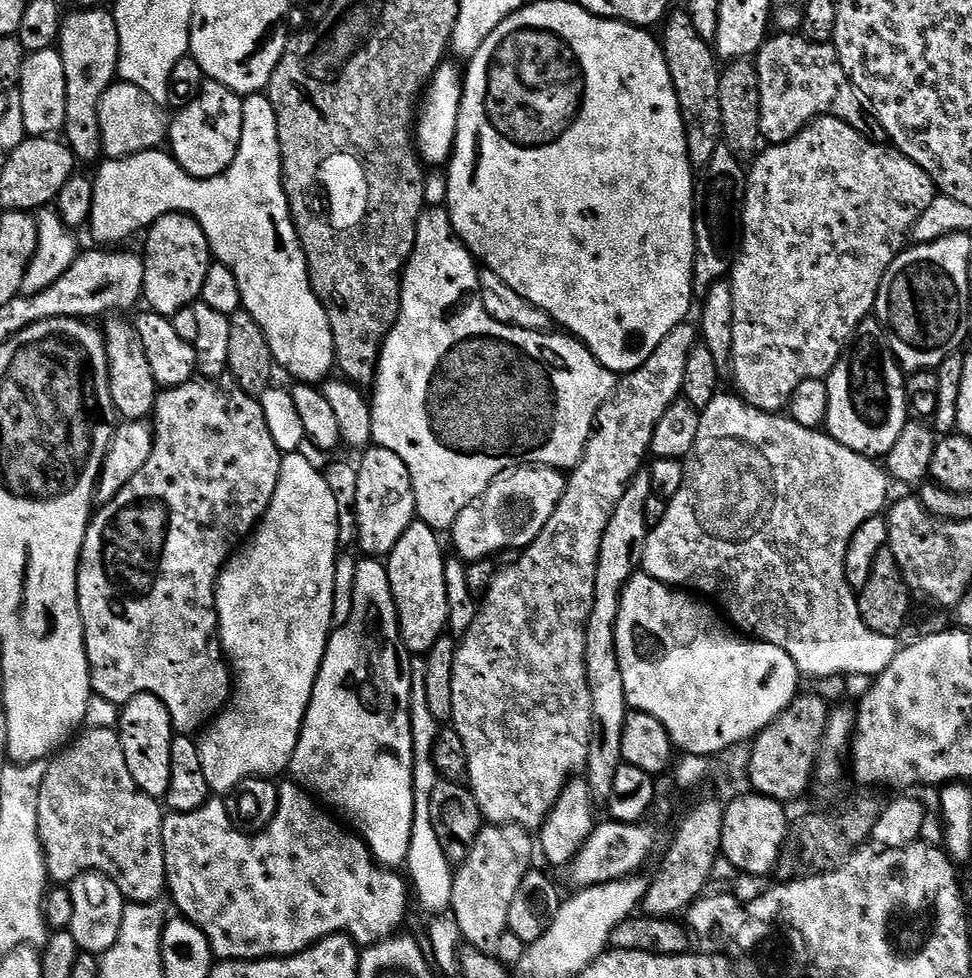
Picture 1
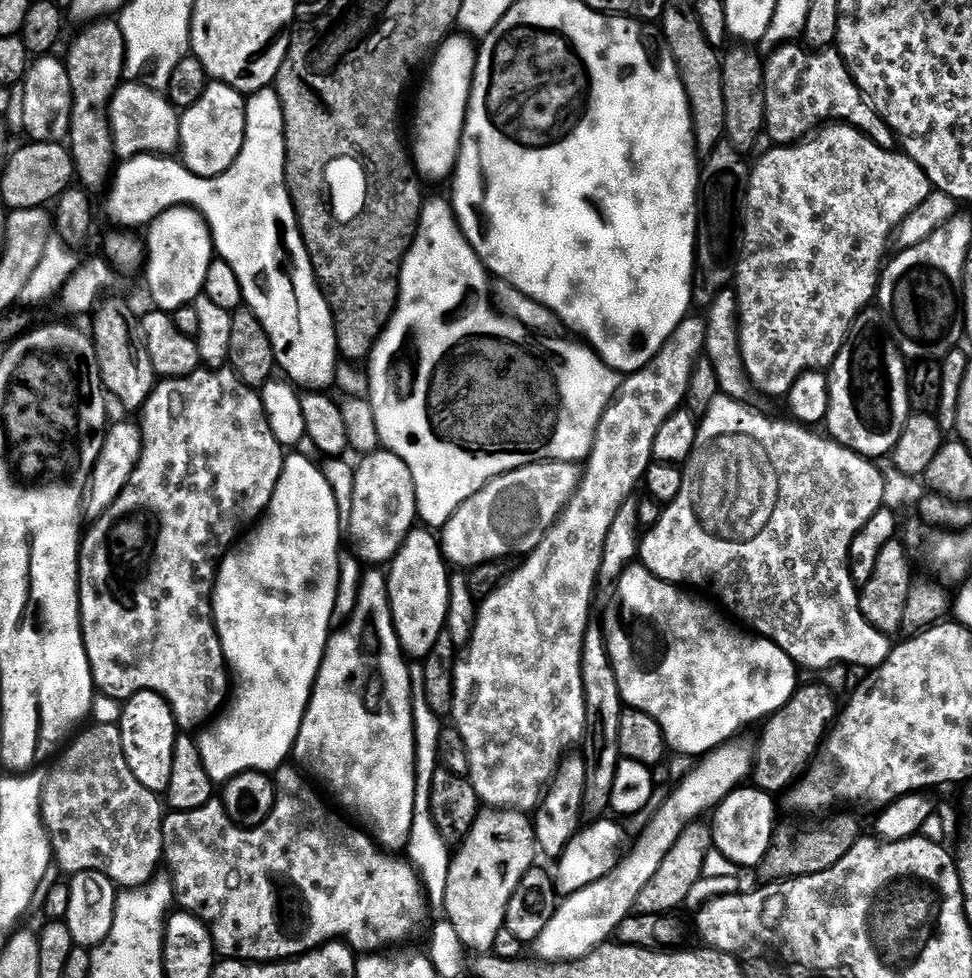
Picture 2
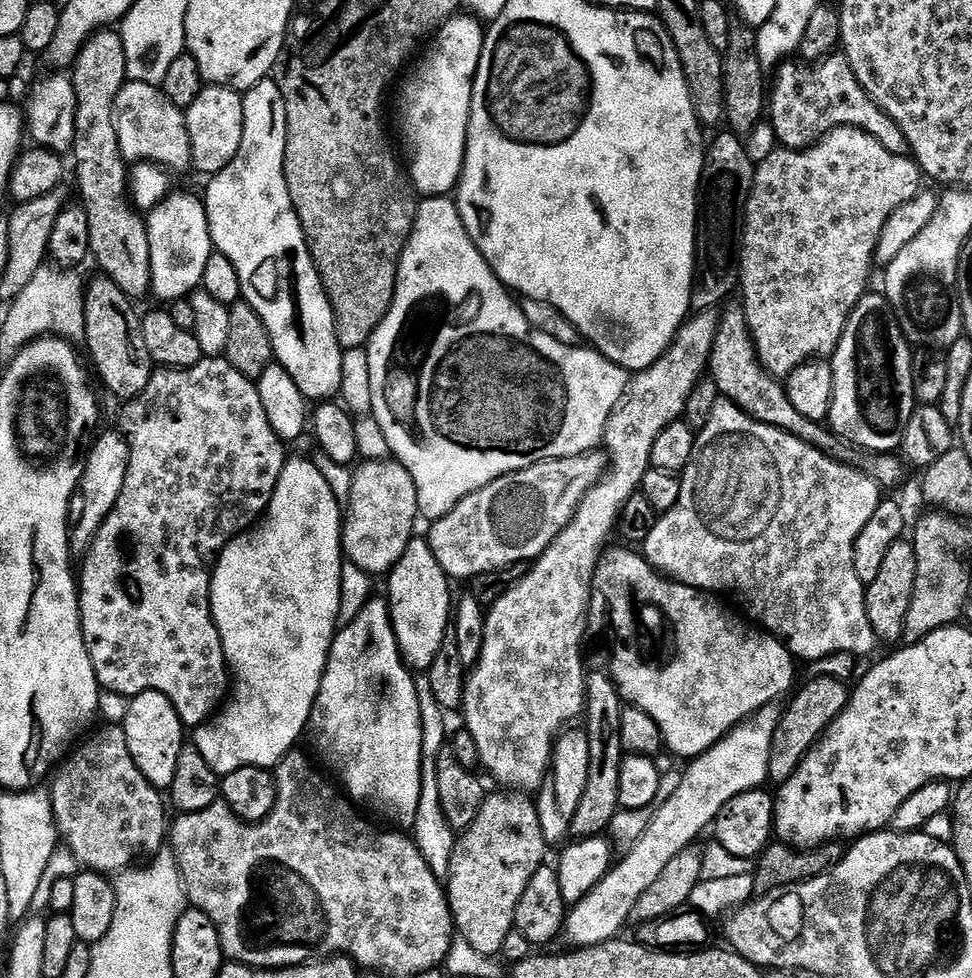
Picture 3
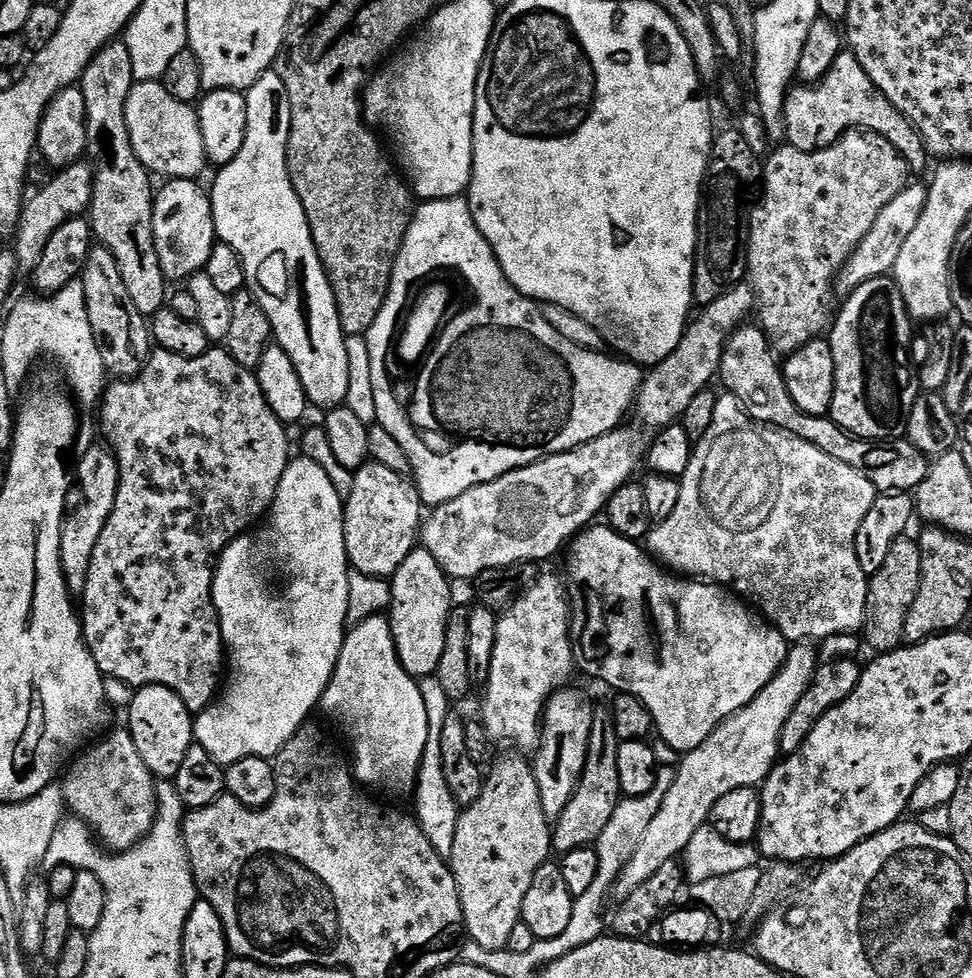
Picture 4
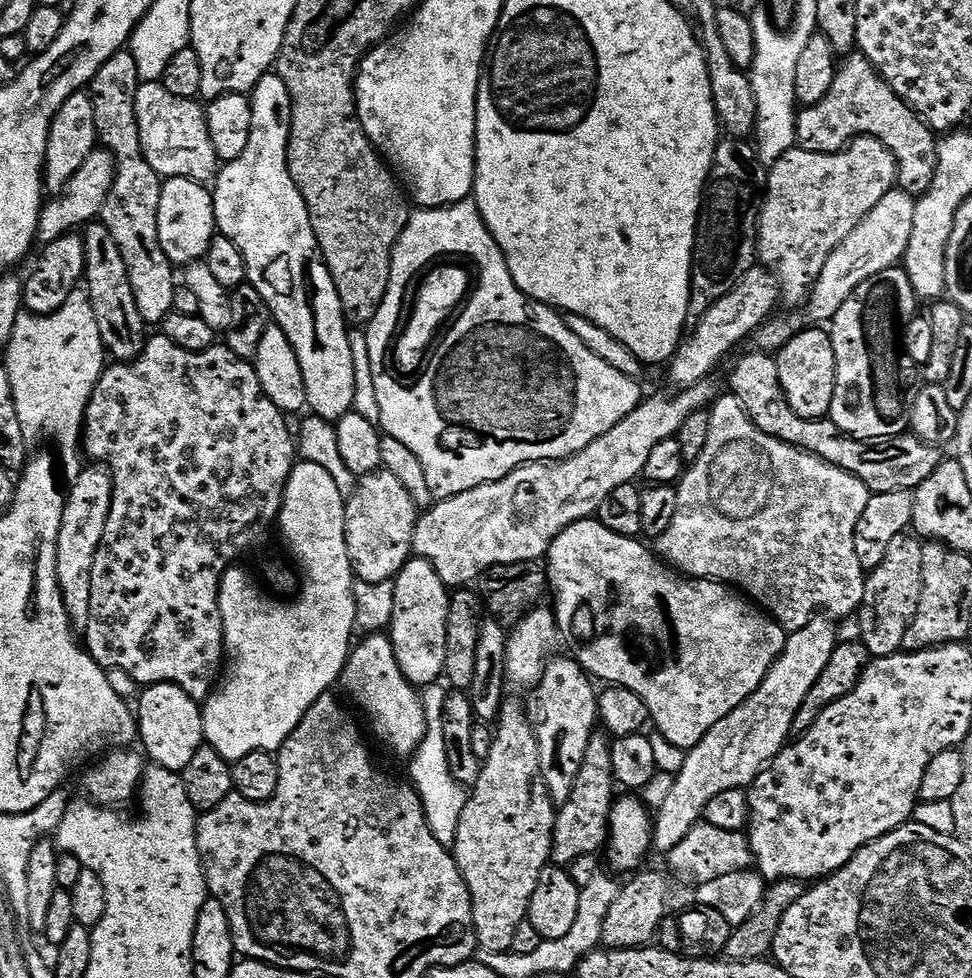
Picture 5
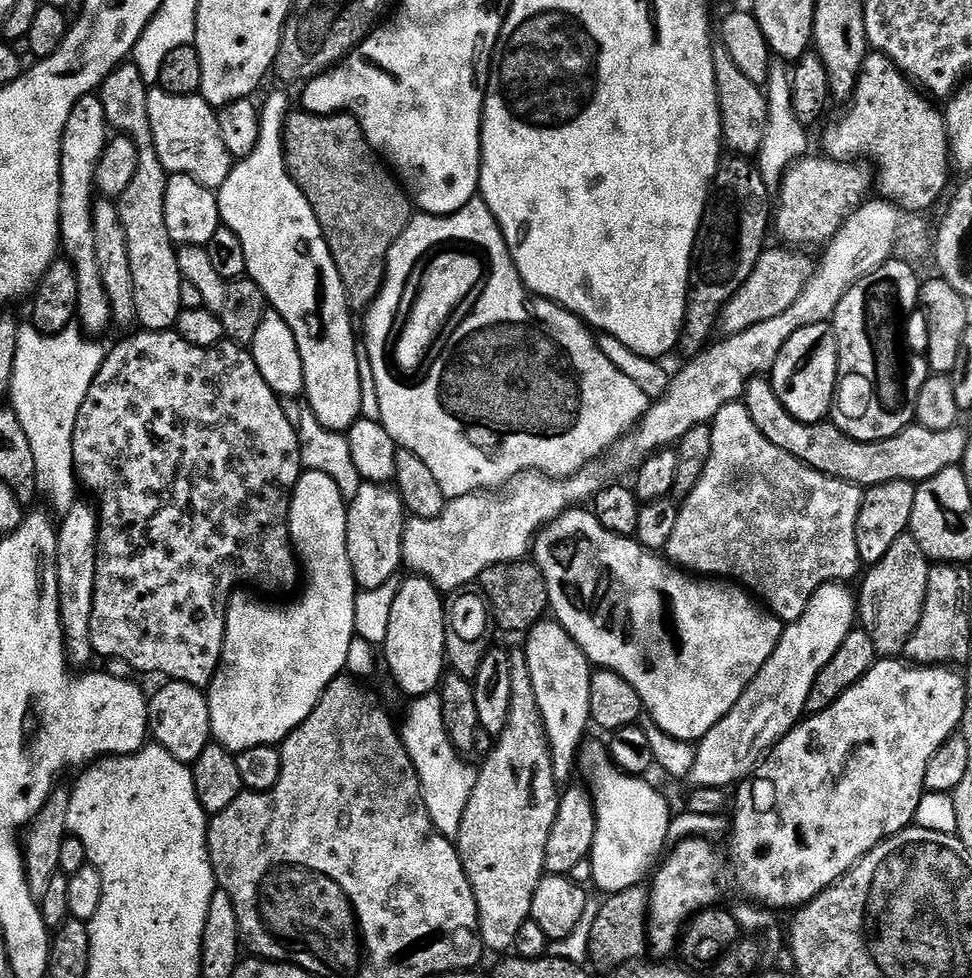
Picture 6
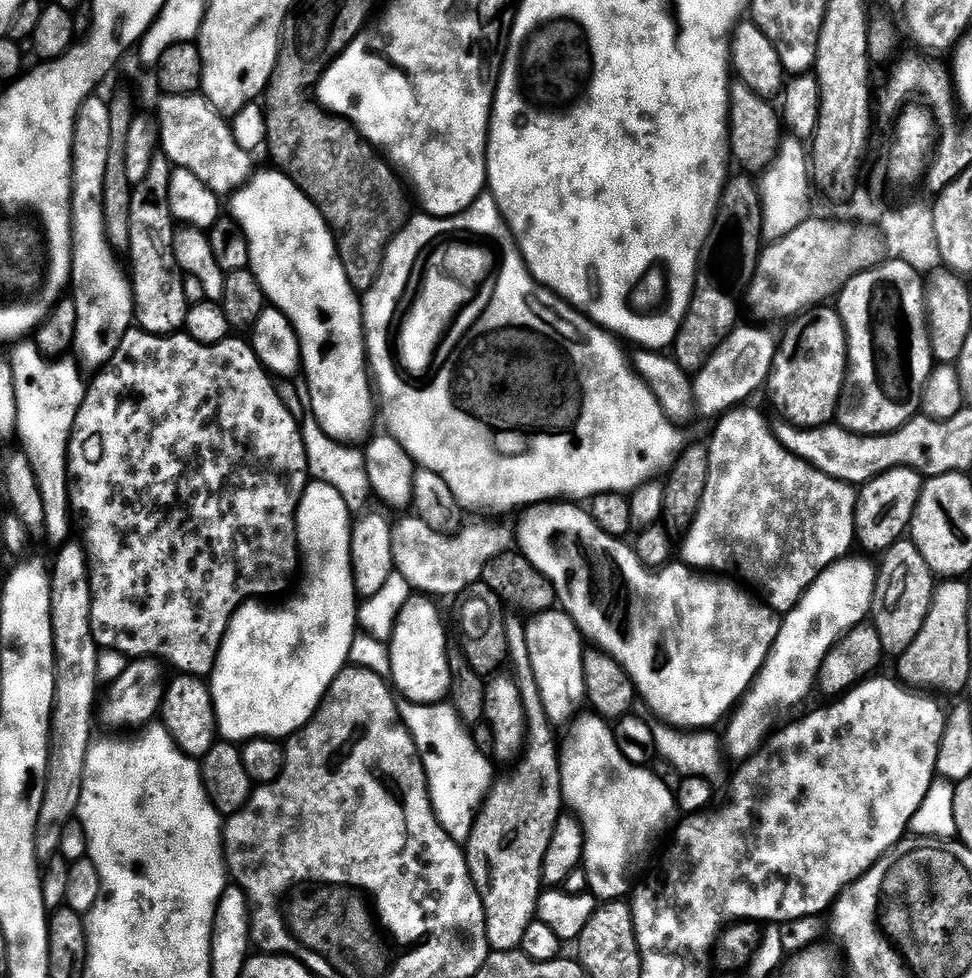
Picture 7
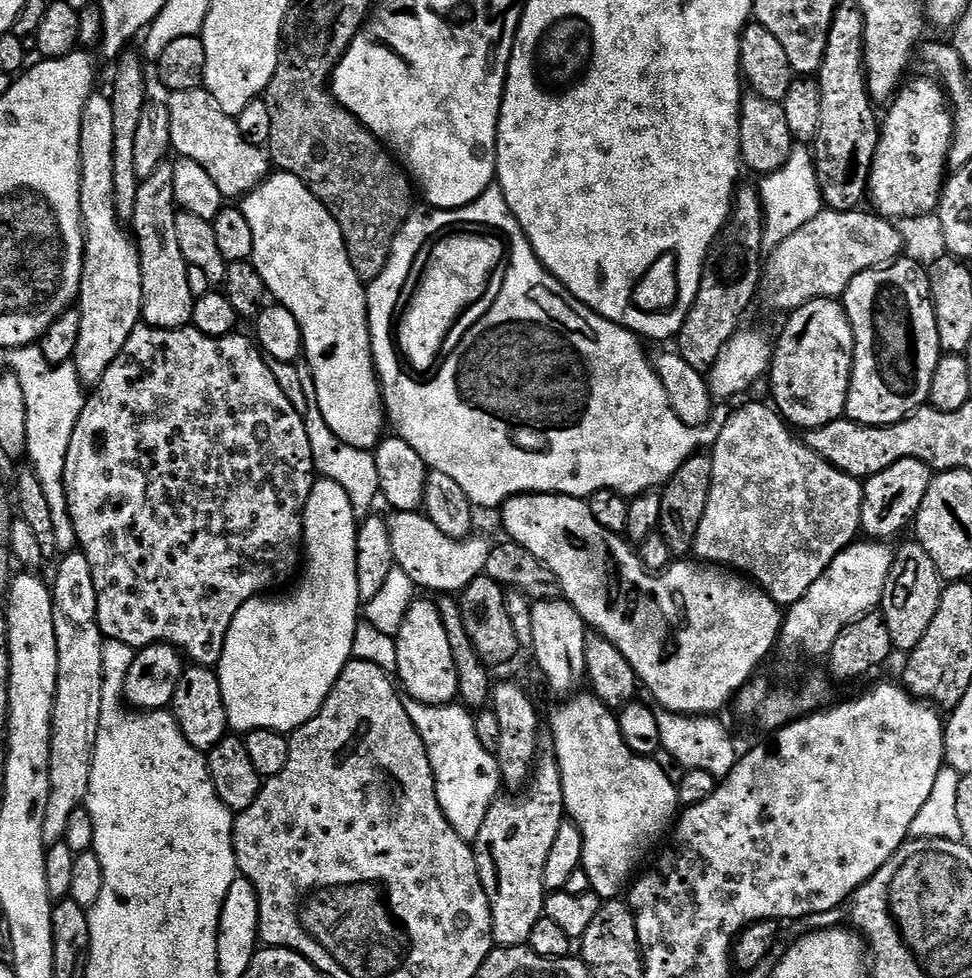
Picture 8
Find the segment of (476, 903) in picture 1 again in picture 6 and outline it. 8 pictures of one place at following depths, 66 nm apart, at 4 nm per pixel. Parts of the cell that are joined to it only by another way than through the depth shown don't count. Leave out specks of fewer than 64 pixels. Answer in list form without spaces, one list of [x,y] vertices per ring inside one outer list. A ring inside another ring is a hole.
[[[517,646],[511,649],[512,657],[512,698],[510,700],[510,718],[506,722],[506,730],[495,741],[496,749],[484,760],[484,765],[479,765],[477,771],[477,785],[474,786],[469,804],[462,814],[460,835],[454,840],[456,850],[460,854],[460,861],[464,867],[466,878],[474,890],[474,898],[478,902],[478,914],[480,915],[480,938],[484,941],[484,947],[489,953],[504,952],[513,947],[518,938],[518,930],[529,920],[531,914],[531,900],[534,898],[535,888],[539,886],[542,876],[545,875],[544,859],[546,858],[546,842],[550,842],[550,830],[554,826],[554,818],[558,814],[558,806],[562,795],[558,787],[558,781],[554,774],[552,765],[552,751],[548,745],[548,735],[544,729],[544,719],[538,708],[538,698],[534,696],[534,682],[530,680],[530,670],[528,669],[528,659],[524,653],[523,647]]]

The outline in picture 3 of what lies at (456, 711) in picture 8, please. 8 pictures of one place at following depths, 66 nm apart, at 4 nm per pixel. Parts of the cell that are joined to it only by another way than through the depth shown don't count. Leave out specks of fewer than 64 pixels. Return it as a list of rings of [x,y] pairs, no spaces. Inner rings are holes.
[[[426,674],[415,677],[416,693],[418,694],[420,717],[423,719],[423,788],[420,791],[418,814],[412,825],[414,843],[420,848],[420,853],[426,858],[427,864],[438,878],[445,877],[448,872],[450,858],[455,848],[456,834],[449,826],[448,820],[442,812],[441,799],[438,793],[437,756],[444,748],[444,734],[446,728],[444,719],[446,714],[438,706],[437,699]]]

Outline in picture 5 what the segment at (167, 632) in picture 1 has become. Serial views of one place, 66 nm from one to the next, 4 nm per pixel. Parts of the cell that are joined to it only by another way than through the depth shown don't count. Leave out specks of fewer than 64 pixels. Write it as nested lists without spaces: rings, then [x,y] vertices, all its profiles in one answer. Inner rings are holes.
[[[163,334],[149,335],[144,351],[137,360],[116,362],[105,367],[88,403],[82,433],[83,451],[87,455],[89,452],[96,459],[93,461],[107,465],[112,474],[110,518],[106,522],[106,534],[102,534],[98,554],[94,558],[90,622],[82,634],[88,655],[101,668],[126,670],[141,686],[176,684],[198,702],[203,702],[212,695],[226,660],[224,623],[220,613],[220,583],[229,568],[239,561],[236,559],[243,552],[248,552],[255,544],[262,543],[271,528],[273,531],[280,518],[280,507],[284,501],[288,479],[298,463],[297,441],[294,439],[293,429],[291,432],[284,420],[287,420],[285,413],[266,396],[253,365],[238,358],[238,354],[234,354],[226,346],[213,346],[204,352],[191,352],[182,350],[182,346],[170,342],[170,338]]]

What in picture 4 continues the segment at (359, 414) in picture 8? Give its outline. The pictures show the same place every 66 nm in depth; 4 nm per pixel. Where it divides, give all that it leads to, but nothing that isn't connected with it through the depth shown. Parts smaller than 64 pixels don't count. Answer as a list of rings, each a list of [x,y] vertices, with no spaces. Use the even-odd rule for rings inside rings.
[[[276,70],[263,72],[258,82],[246,89],[246,142],[242,142],[238,158],[223,165],[217,171],[220,173],[217,174],[216,181],[210,185],[213,222],[216,224],[217,237],[232,247],[244,264],[247,291],[252,292],[258,302],[262,302],[262,310],[266,310],[266,318],[270,318],[275,343],[289,355],[290,362],[294,364],[309,405],[316,407],[317,404],[323,410],[331,410],[341,407],[347,401],[344,399],[352,388],[352,364],[348,361],[349,341],[338,322],[334,294],[328,275],[318,258],[306,210],[302,210],[302,202],[290,182],[286,150],[291,125],[290,94],[284,85],[283,75]]]

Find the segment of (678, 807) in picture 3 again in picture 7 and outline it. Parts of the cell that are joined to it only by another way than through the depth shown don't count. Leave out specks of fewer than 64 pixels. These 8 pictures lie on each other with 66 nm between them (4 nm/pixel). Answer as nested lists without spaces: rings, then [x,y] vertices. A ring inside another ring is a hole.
[[[845,558],[828,567],[781,619],[780,633],[766,662],[752,681],[752,687],[744,693],[744,699],[731,713],[728,729],[722,733],[723,747],[736,762],[748,760],[765,747],[766,741],[781,723],[780,715],[798,707],[814,692],[826,654],[830,654],[832,647],[850,629],[869,619],[878,568],[868,560],[852,559]]]

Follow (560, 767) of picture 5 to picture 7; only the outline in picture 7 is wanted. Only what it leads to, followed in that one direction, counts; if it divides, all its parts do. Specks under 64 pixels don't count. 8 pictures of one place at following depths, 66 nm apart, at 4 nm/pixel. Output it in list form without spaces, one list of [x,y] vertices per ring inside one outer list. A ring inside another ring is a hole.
[[[563,610],[540,612],[525,623],[526,650],[530,650],[530,666],[534,666],[534,682],[542,694],[542,706],[553,725],[567,725],[577,719],[580,707],[586,704],[584,650],[586,641],[578,626]]]

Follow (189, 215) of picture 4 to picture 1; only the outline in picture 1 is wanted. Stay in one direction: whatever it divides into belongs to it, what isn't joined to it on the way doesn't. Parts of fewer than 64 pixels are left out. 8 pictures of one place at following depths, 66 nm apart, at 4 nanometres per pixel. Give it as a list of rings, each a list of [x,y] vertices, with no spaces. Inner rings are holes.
[[[183,213],[164,215],[147,231],[144,250],[144,295],[147,307],[160,316],[173,317],[201,295],[207,270],[212,262],[211,248],[201,226]]]

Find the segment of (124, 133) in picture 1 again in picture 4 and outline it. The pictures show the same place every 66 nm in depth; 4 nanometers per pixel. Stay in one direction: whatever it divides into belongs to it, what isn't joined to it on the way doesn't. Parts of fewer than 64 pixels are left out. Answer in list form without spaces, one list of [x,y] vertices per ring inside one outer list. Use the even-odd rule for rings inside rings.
[[[141,80],[133,84],[130,98],[126,98],[126,130],[130,130],[134,154],[142,166],[157,177],[196,180],[206,169],[208,155],[202,142],[199,111],[191,104],[178,102],[160,80]]]

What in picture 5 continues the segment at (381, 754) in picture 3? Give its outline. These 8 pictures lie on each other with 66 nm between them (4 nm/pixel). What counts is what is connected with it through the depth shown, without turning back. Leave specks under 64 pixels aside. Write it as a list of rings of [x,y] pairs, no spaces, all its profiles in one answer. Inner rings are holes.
[[[368,634],[364,640],[355,645],[348,653],[348,660],[344,664],[344,672],[340,675],[339,687],[344,687],[348,691],[348,696],[364,711],[364,716],[368,719],[368,724],[372,727],[372,732],[393,752],[396,756],[411,758],[415,754],[426,730],[426,720],[424,718],[423,702],[421,693],[402,674],[398,666],[398,658],[394,654],[394,646],[391,639],[384,634]]]

